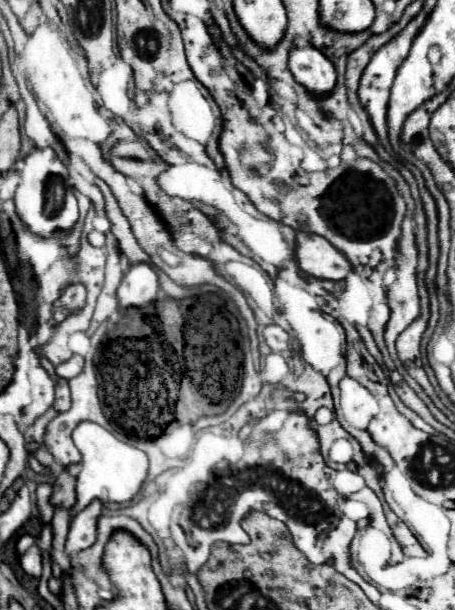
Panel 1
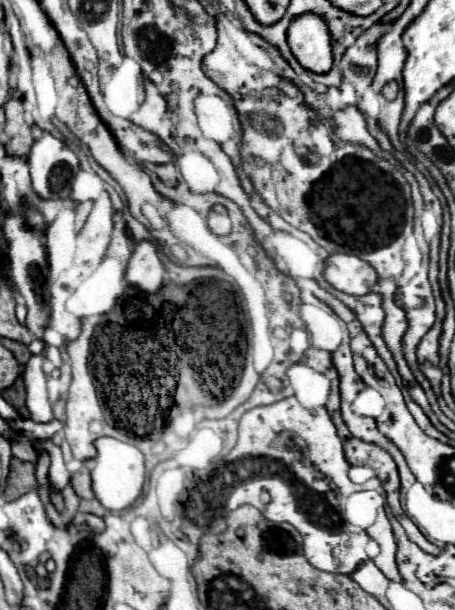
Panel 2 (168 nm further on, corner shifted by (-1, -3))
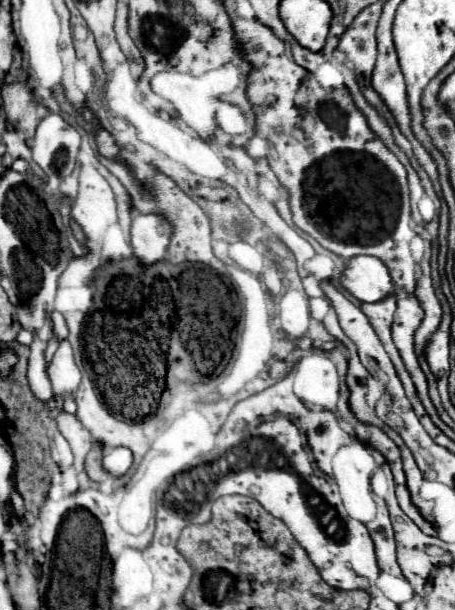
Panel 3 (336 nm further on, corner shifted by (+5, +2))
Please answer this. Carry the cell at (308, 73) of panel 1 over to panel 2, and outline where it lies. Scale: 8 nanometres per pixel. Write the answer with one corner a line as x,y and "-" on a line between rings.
320,14
296,16
288,26
288,44
304,68
316,74
326,74
332,68
330,30

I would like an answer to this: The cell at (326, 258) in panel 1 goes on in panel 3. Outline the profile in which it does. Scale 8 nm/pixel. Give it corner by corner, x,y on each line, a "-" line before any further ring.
356,255
340,275
342,287
364,303
374,303
392,293
392,279
386,265
370,255

